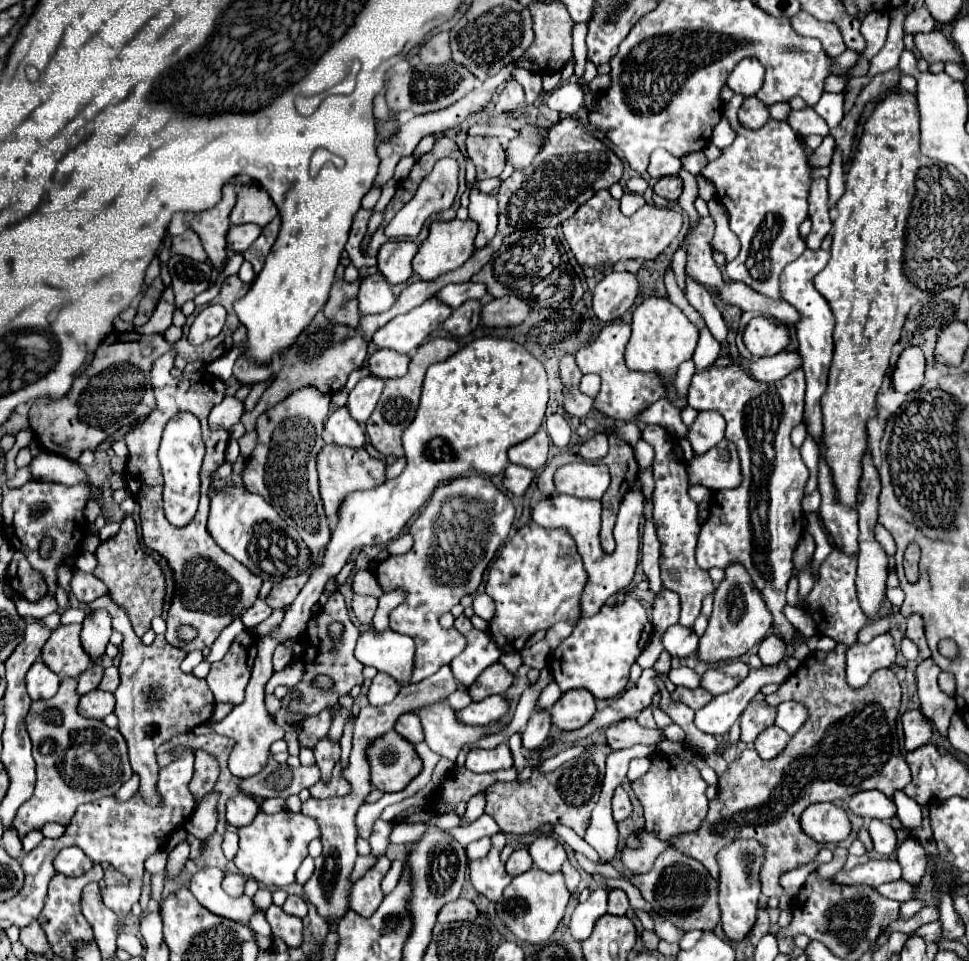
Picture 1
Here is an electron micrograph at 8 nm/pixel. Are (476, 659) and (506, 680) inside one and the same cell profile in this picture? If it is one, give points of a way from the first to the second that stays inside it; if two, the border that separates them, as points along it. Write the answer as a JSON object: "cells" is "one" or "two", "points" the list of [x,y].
{"cells":"two","points":[[468,688],[470,688],[474,684],[474,681],[476,681],[476,679],[478,679],[478,677],[490,665],[494,665],[494,663],[499,662]]}

